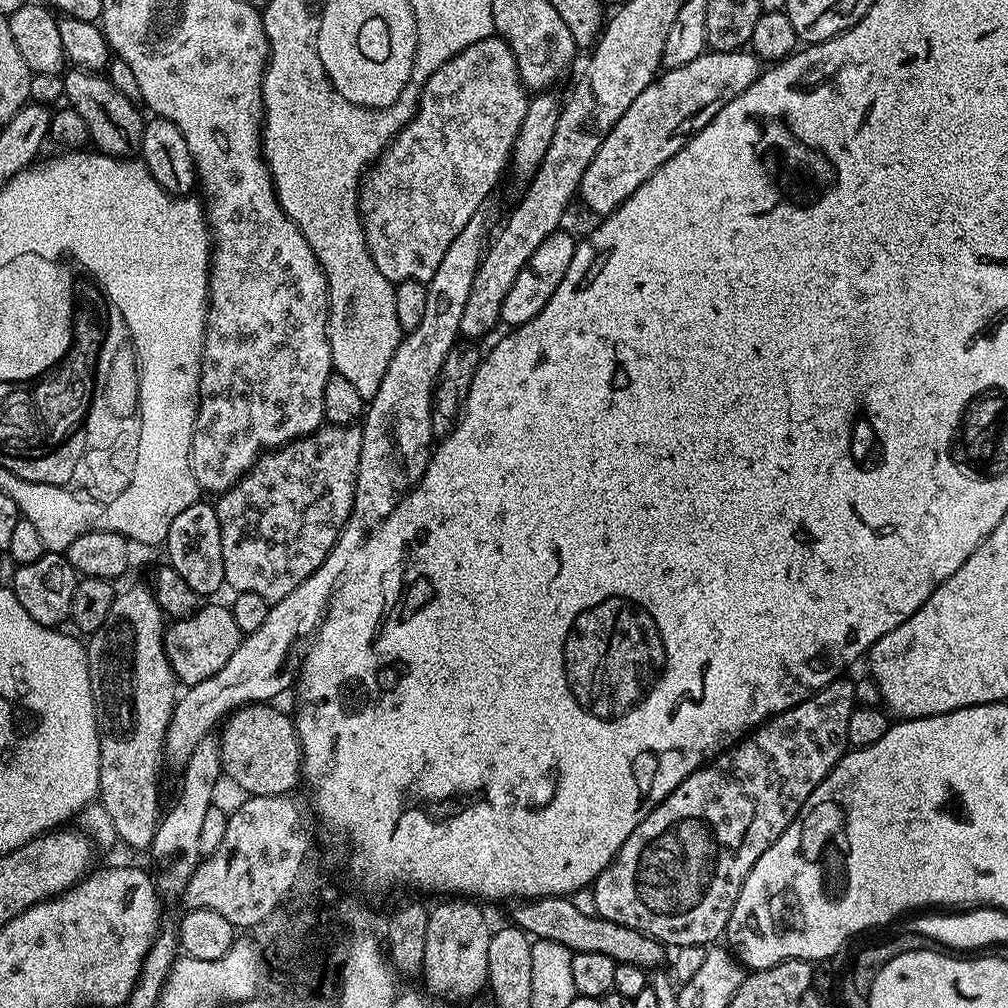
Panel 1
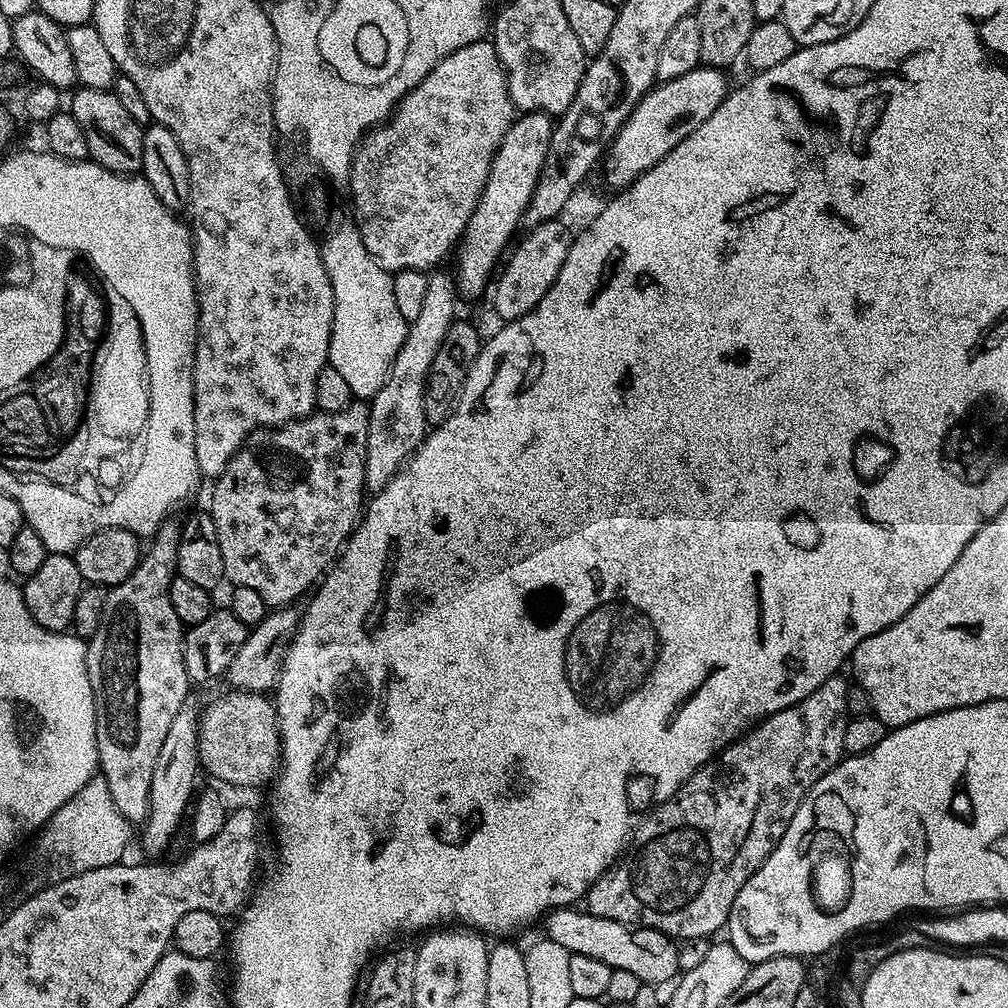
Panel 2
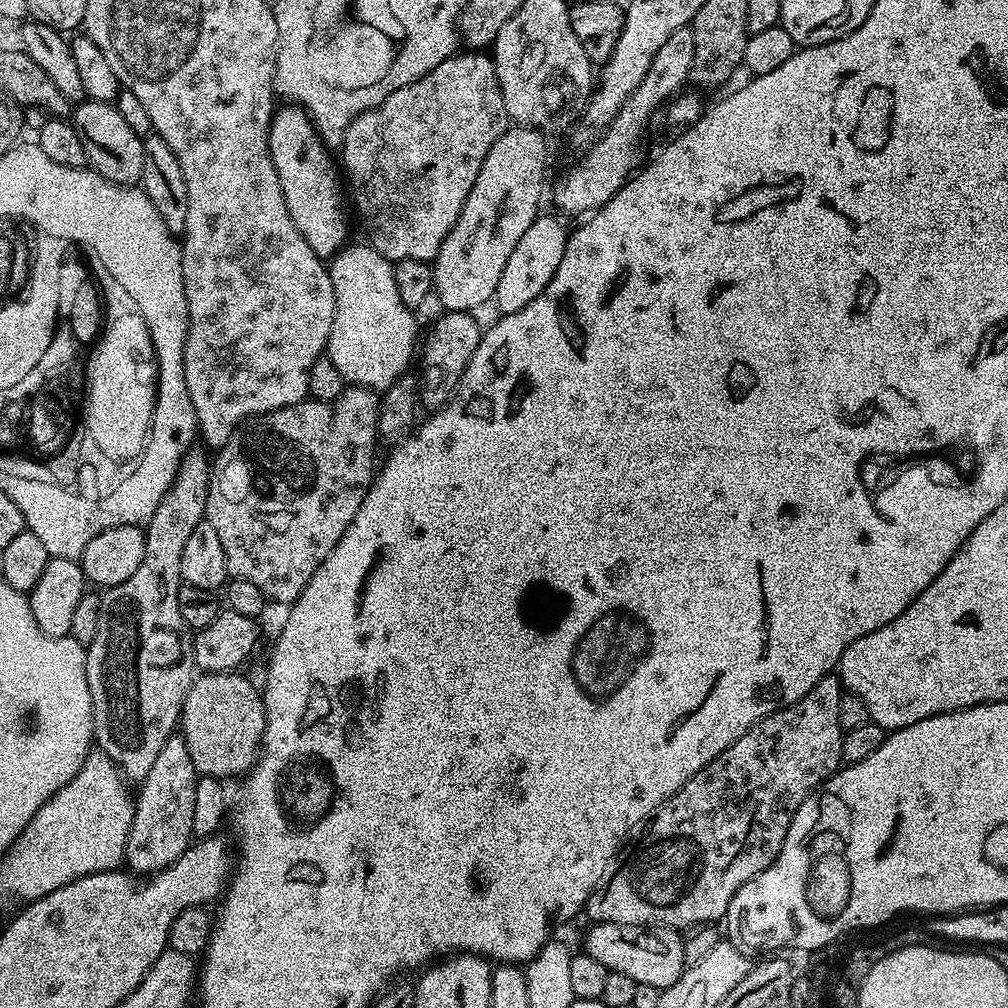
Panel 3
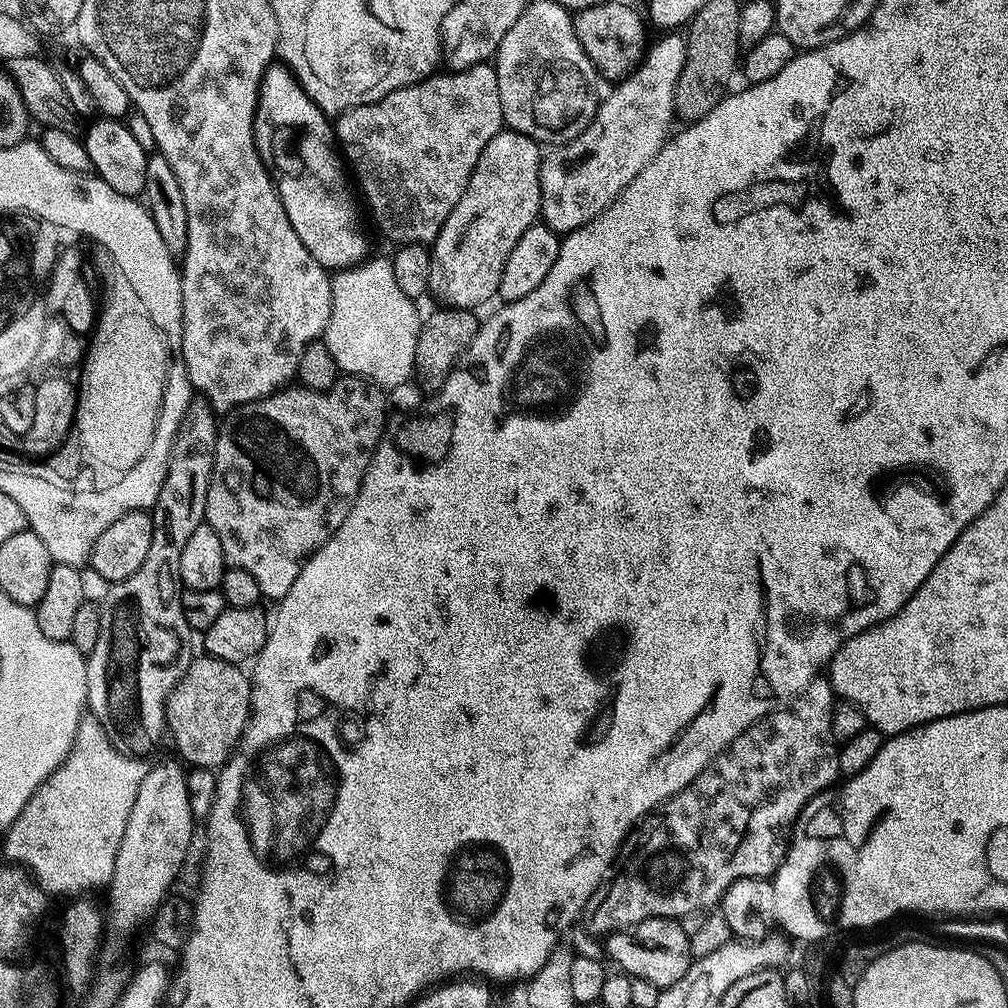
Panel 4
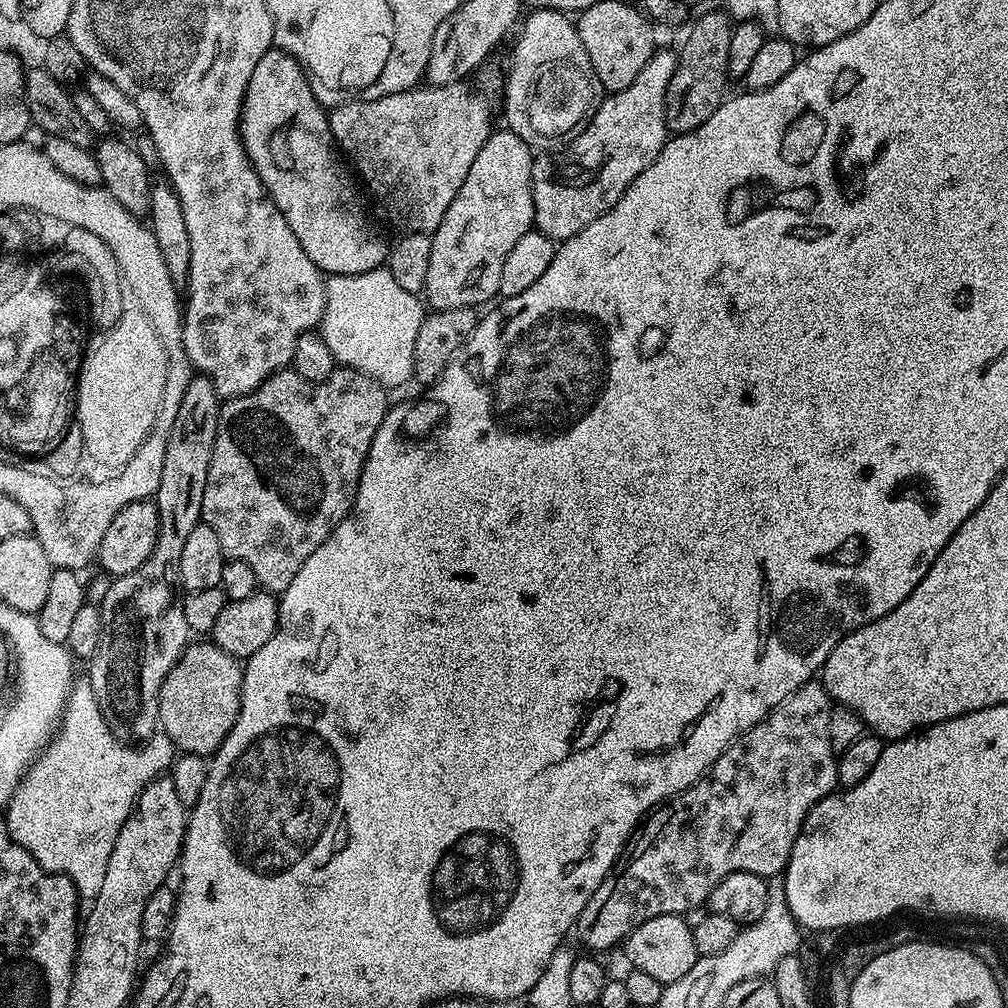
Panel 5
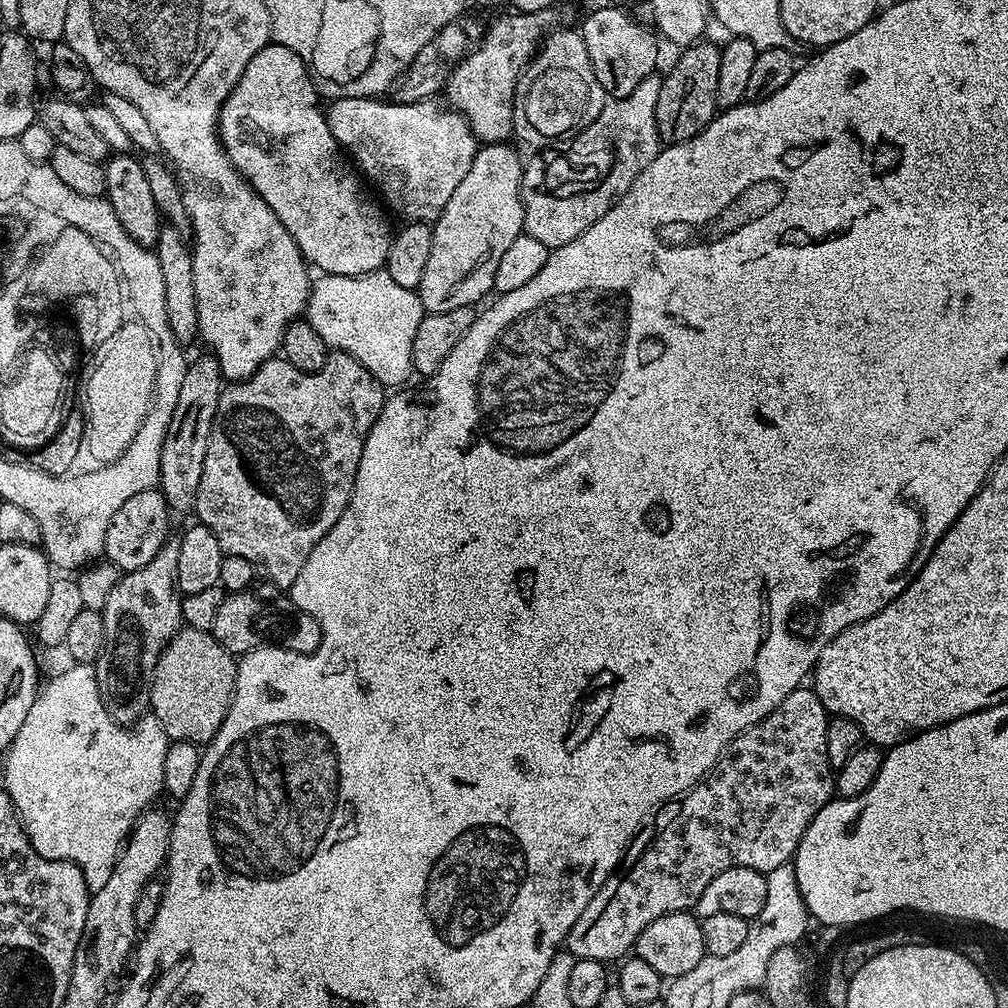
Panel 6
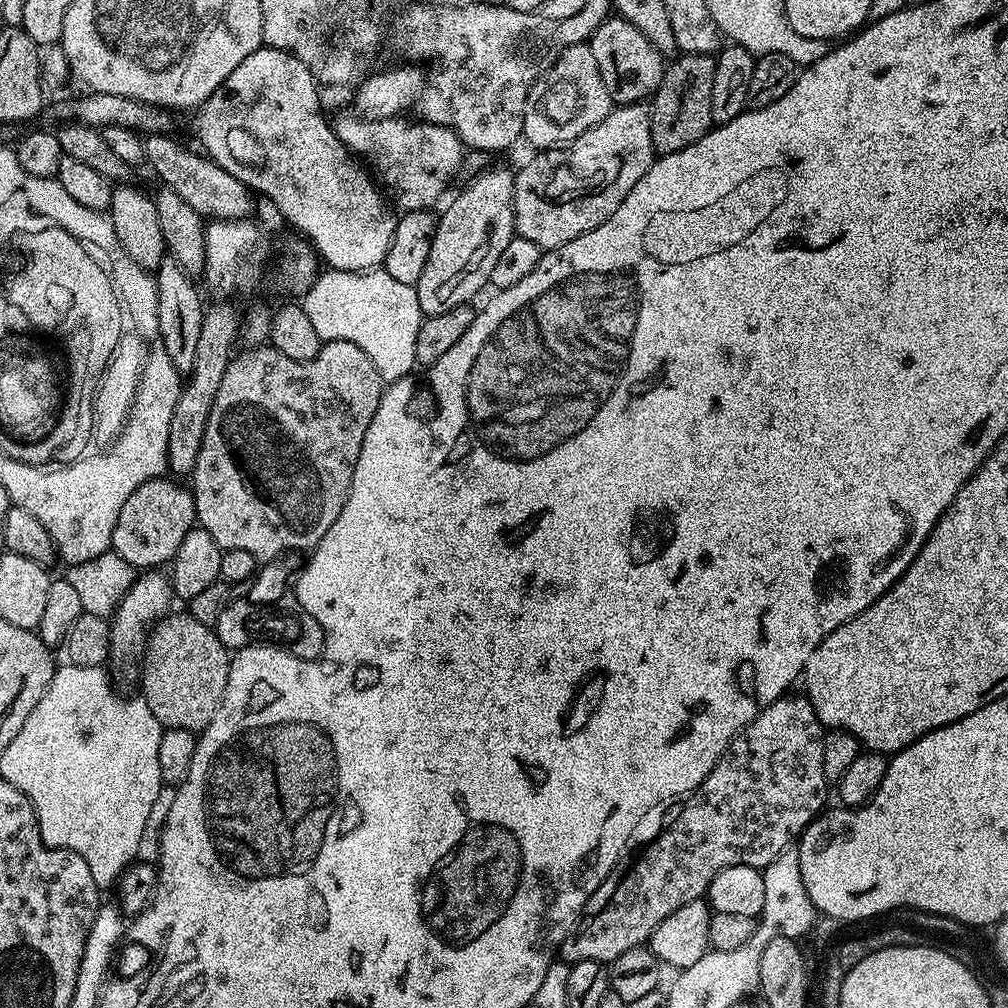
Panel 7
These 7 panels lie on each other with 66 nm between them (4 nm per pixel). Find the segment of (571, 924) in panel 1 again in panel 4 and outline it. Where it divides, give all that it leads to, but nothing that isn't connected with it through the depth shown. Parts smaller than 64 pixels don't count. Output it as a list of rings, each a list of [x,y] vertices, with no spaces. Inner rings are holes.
[[[676,918],[663,920],[643,920],[633,928],[623,928],[621,932],[611,933],[607,937],[608,956],[613,960],[619,971],[627,972],[637,980],[654,982],[661,990],[674,986],[688,972],[694,959],[688,941],[690,932],[683,928],[681,921]]]

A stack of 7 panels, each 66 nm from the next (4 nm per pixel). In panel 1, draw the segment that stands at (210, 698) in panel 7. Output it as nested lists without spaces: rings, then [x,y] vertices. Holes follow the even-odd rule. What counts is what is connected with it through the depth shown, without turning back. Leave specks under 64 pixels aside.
[[[272,702],[245,704],[235,709],[223,721],[218,732],[223,775],[229,776],[248,796],[286,796],[293,791],[291,788],[295,784],[299,785],[302,780],[302,753],[293,717],[289,713],[287,716],[286,713],[279,712],[276,706]]]

